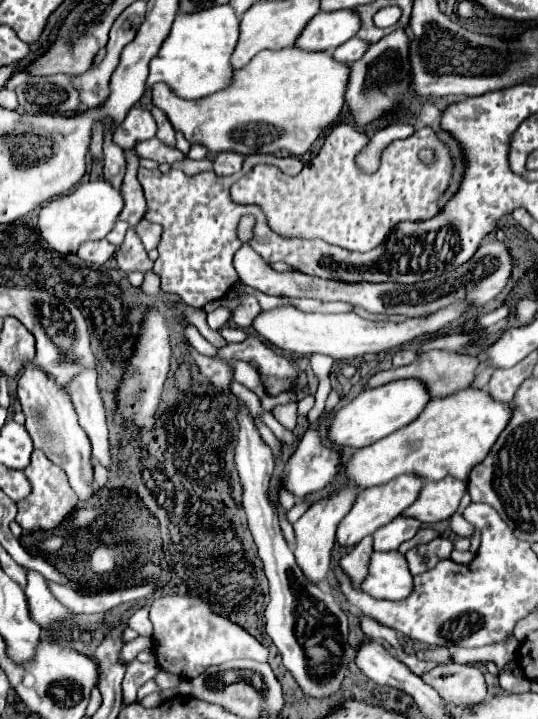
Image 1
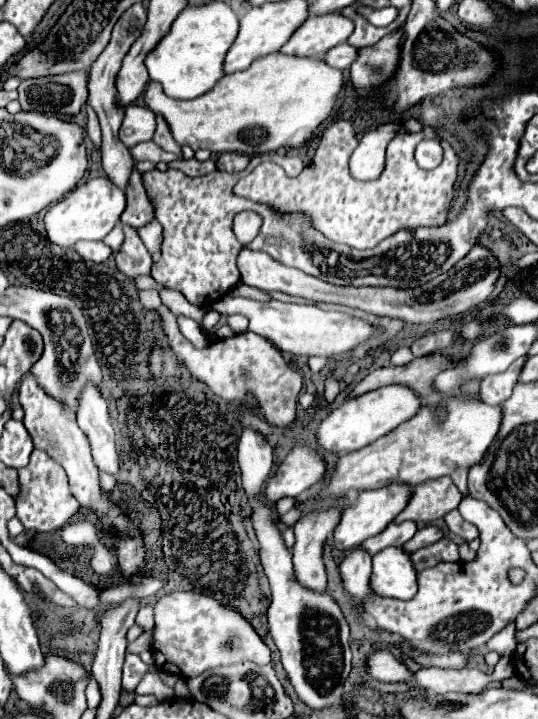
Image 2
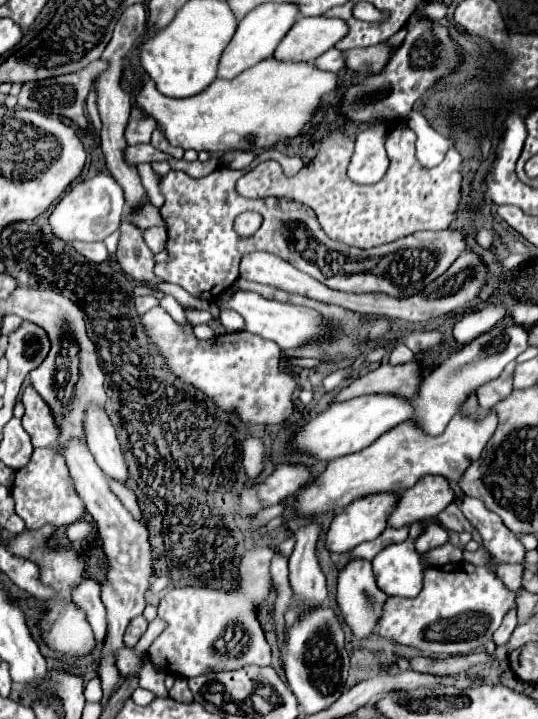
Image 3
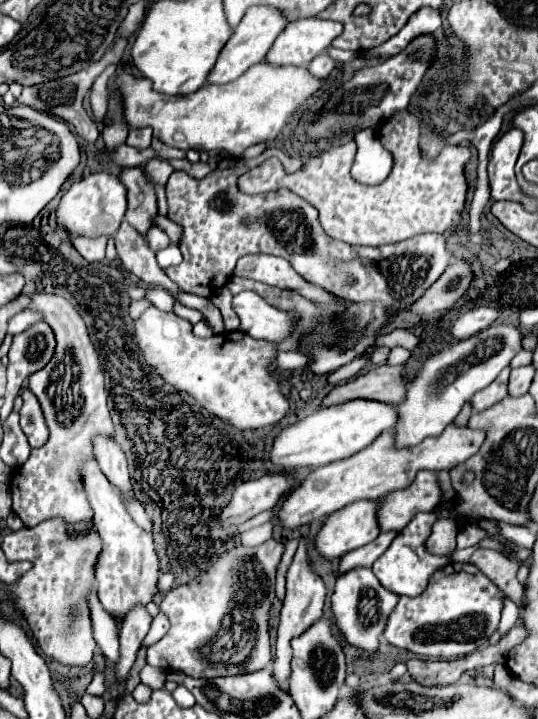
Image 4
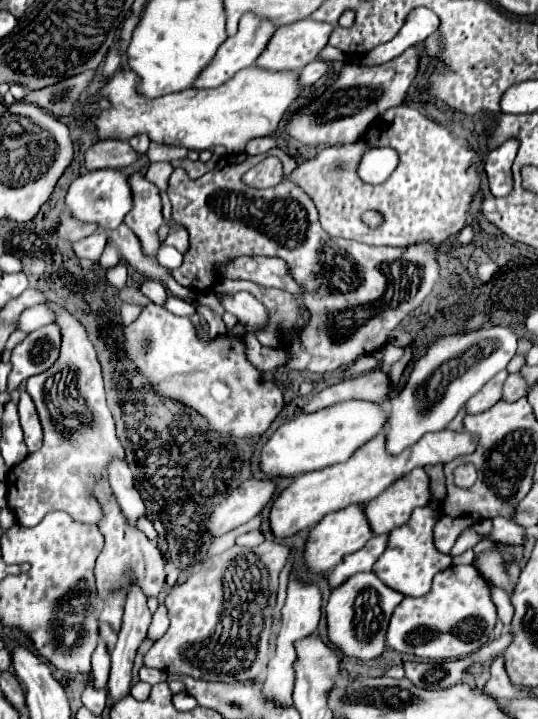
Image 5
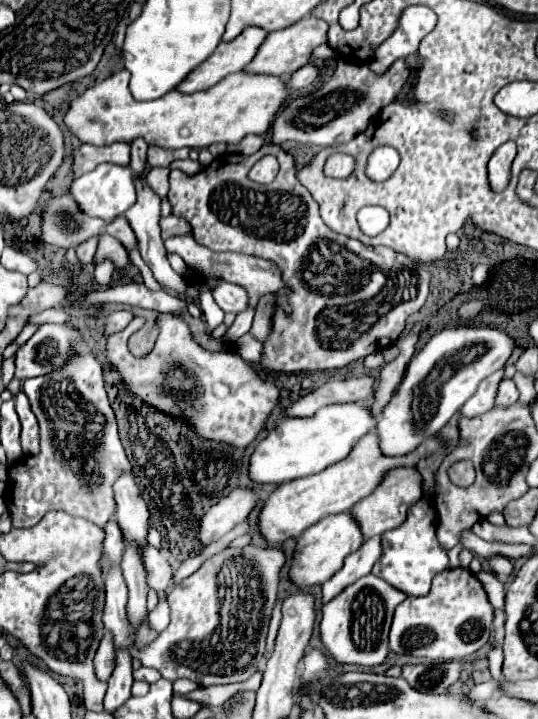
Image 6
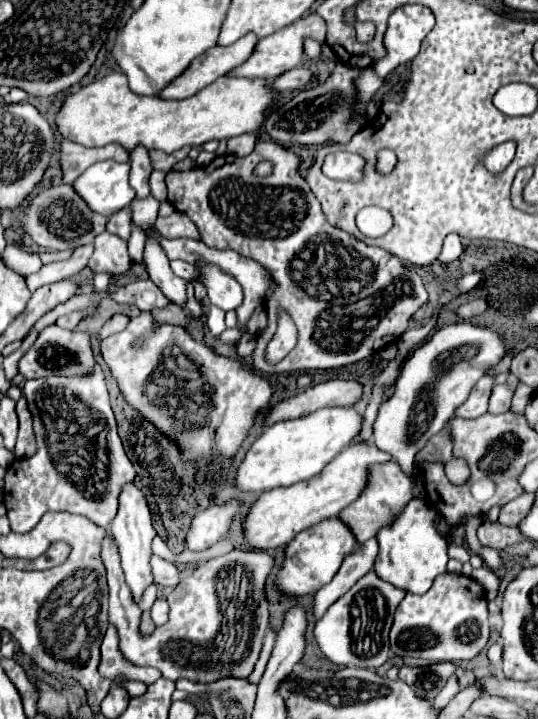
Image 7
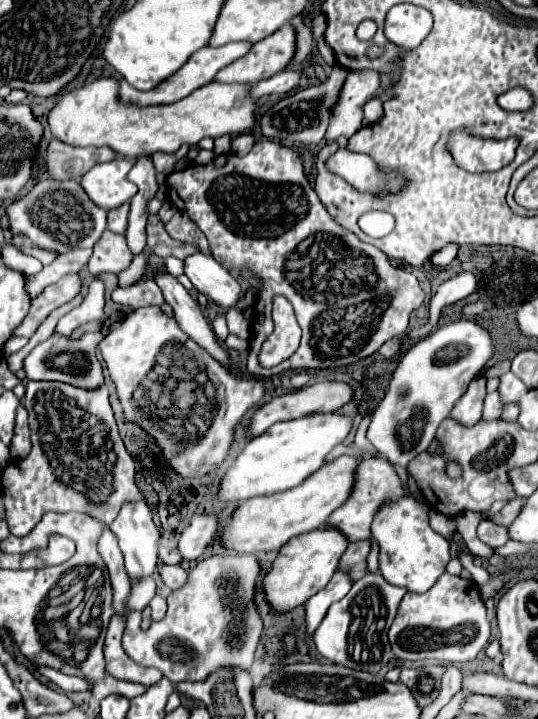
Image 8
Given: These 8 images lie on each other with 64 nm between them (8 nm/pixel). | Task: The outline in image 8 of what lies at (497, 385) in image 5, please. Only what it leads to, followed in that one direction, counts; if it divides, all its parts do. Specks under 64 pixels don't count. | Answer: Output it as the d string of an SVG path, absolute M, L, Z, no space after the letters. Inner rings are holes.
M476 378L468 392L464 394L464 398L456 404L456 408L452 410L452 418L472 426L482 418L482 410L484 410L484 396L486 396L486 378Z

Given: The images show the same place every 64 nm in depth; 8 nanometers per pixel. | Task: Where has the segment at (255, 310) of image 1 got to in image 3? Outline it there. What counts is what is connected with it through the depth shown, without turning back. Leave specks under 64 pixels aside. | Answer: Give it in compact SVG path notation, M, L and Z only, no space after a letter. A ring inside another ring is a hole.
M224 310L224 312L220 314L220 320L222 320L222 326L226 328L226 332L244 330L244 318L242 318L238 312L232 312L232 310Z

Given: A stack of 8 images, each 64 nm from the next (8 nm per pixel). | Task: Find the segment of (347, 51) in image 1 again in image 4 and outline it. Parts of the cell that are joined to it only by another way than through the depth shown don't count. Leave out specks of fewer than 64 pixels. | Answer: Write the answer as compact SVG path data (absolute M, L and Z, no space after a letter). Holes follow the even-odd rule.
M328 54L316 56L316 58L310 62L310 66L308 66L308 70L310 70L314 76L320 76L320 78L328 76L334 68L336 68L336 60L334 60L332 56L328 56Z

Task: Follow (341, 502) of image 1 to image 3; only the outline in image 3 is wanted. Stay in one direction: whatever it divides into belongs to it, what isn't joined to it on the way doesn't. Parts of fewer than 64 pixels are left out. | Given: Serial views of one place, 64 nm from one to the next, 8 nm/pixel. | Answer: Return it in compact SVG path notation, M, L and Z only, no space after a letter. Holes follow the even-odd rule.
M310 522L294 532L296 546L290 556L290 584L294 588L296 598L302 600L302 608L310 608L310 606L322 604L326 600L326 578L324 578L324 572L322 572L318 558L316 558L316 544L318 544L322 530L324 528L320 522Z

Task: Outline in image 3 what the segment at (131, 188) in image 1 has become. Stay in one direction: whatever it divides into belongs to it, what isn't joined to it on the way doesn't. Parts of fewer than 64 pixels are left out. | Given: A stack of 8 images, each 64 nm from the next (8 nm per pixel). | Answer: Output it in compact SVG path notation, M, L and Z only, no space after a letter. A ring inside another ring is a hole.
M144 204L144 208L140 208L140 212L126 212L124 220L132 222L134 226L140 226L142 230L146 230L150 226L164 226L158 208L150 206L150 204Z

